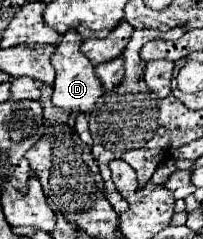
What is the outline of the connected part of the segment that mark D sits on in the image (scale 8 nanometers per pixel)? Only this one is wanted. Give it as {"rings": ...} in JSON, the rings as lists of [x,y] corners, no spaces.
{"rings":[[[66,33],[62,35],[56,53],[52,55],[52,67],[56,69],[56,81],[54,81],[54,93],[52,103],[62,111],[80,111],[90,113],[96,101],[102,97],[102,85],[100,79],[94,75],[94,67],[90,65],[88,57],[82,53],[82,37],[78,33]]]}

